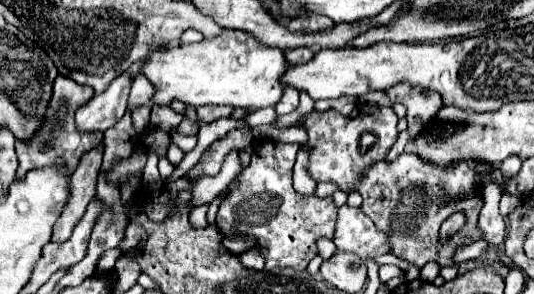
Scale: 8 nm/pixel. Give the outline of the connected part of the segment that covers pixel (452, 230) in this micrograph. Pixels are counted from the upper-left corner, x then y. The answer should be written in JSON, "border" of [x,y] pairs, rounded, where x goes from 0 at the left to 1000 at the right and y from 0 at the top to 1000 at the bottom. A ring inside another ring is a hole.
{"border":[[[852,721],[848,735],[841,735],[833,755],[830,755],[830,769],[826,769],[826,789],[822,789],[822,816],[833,830],[833,823],[841,823],[841,810],[848,803],[848,796],[856,796],[867,769],[871,769],[871,728],[867,721]]]}

